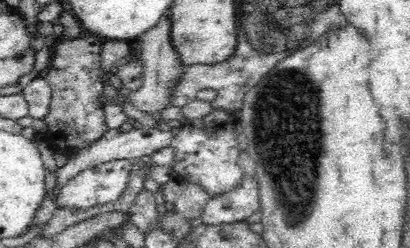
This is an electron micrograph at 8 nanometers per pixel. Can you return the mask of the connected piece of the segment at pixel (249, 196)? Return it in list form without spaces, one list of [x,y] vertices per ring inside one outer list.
[[[246,174],[236,187],[212,196],[198,221],[211,226],[244,222],[260,207],[257,176]]]

